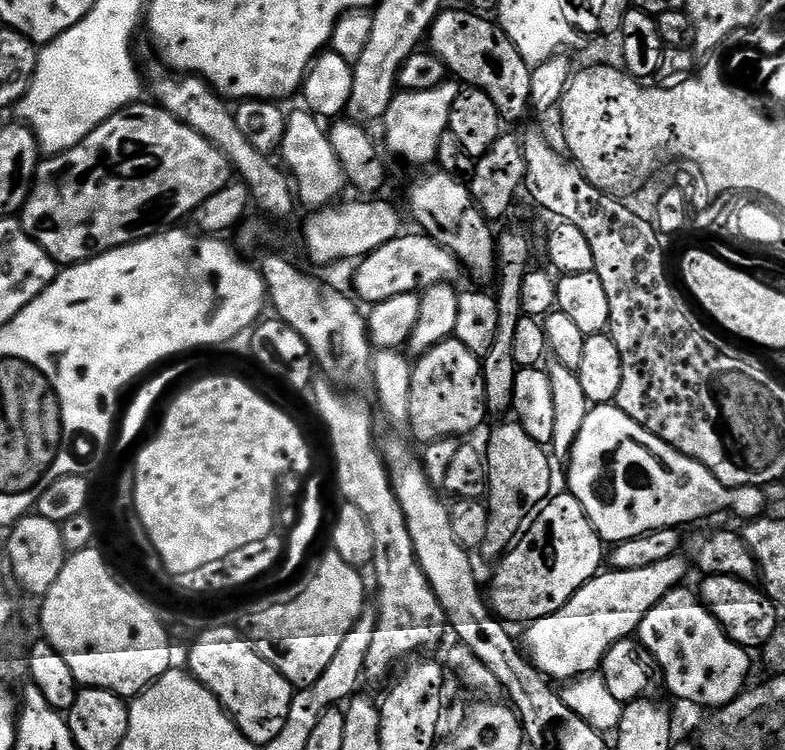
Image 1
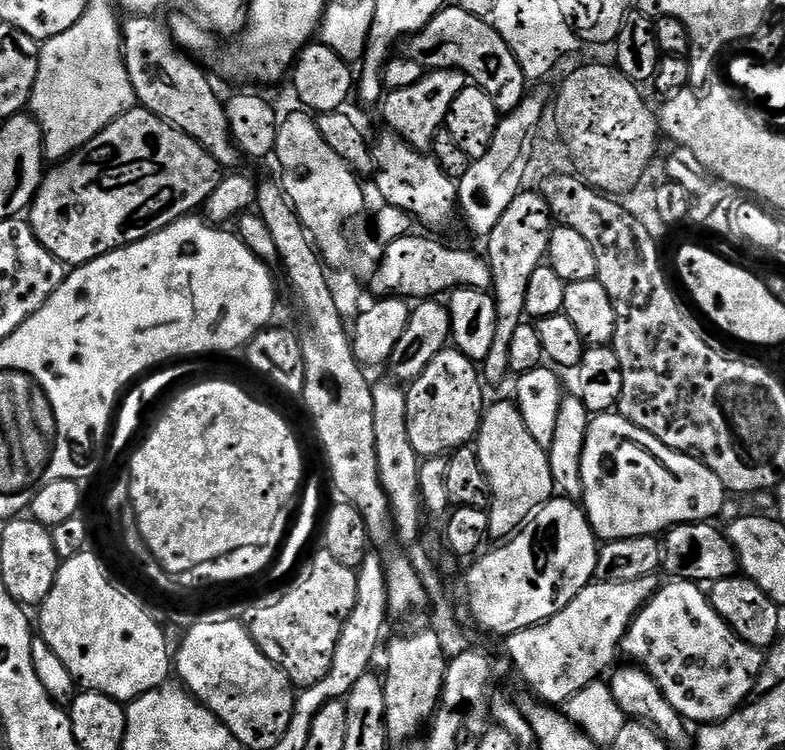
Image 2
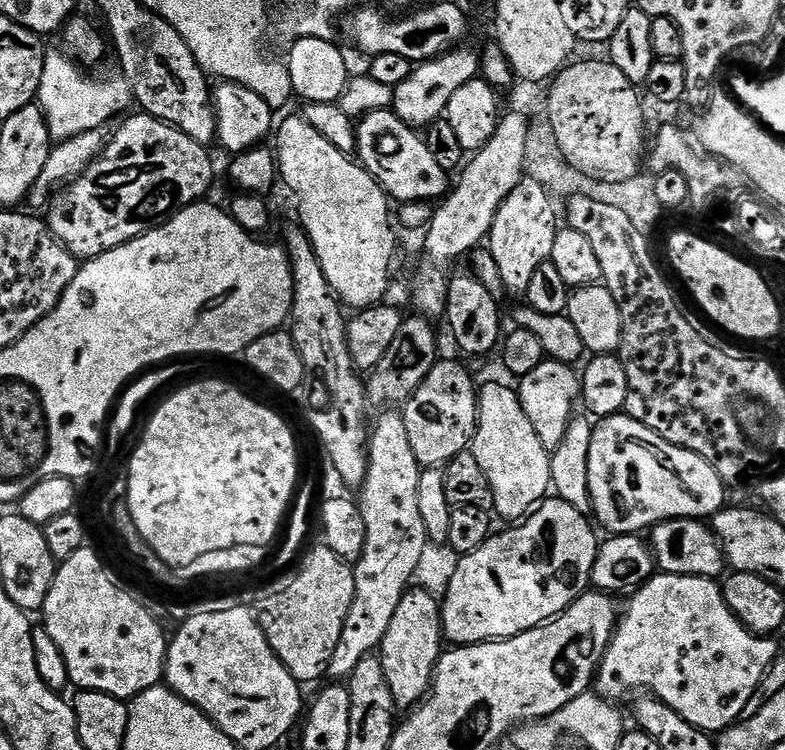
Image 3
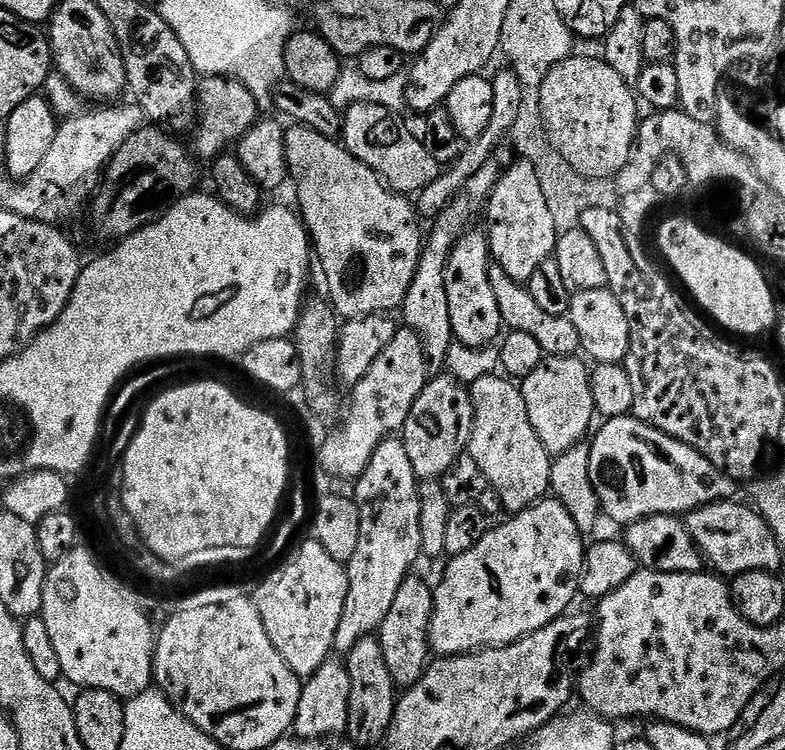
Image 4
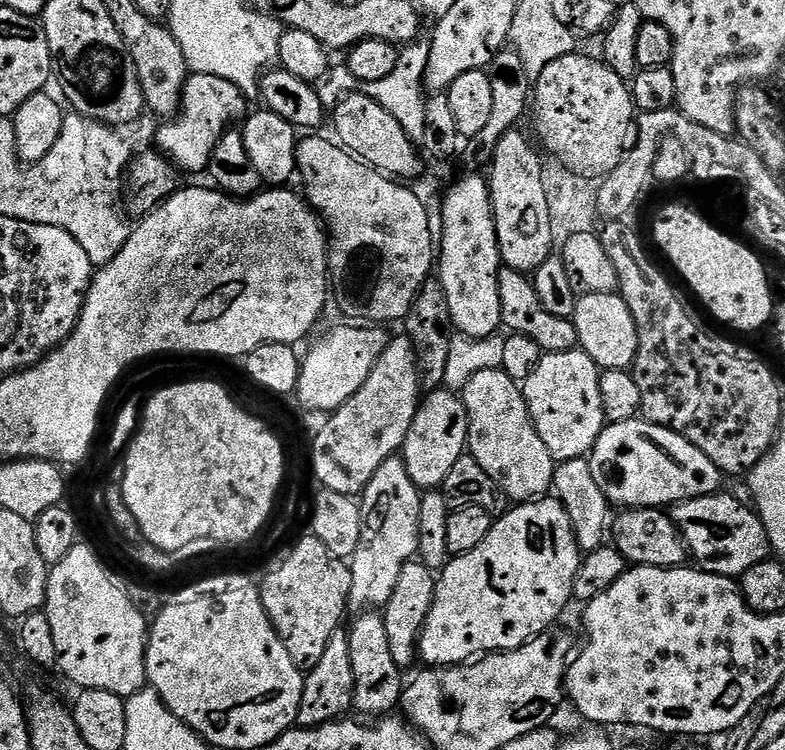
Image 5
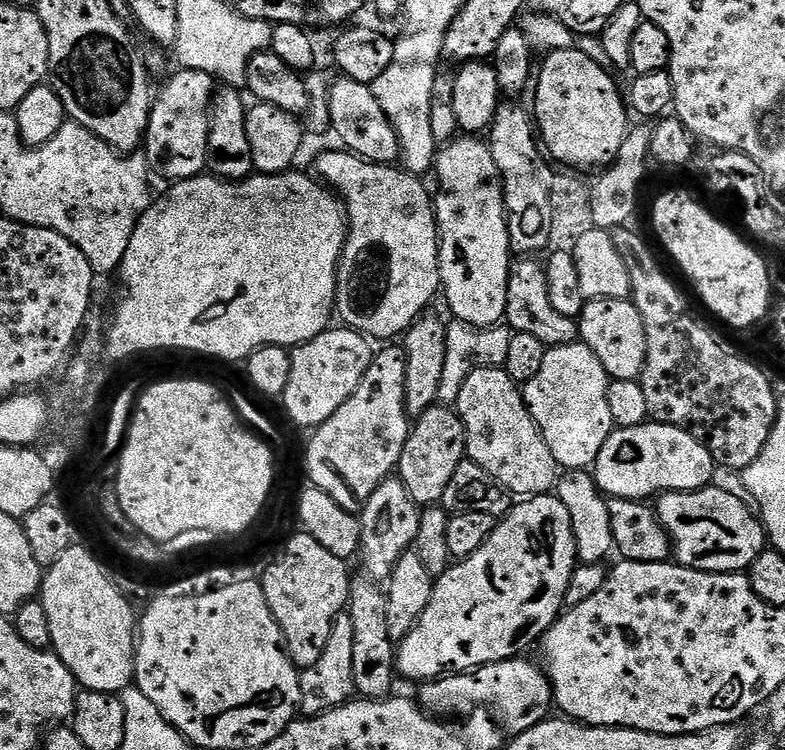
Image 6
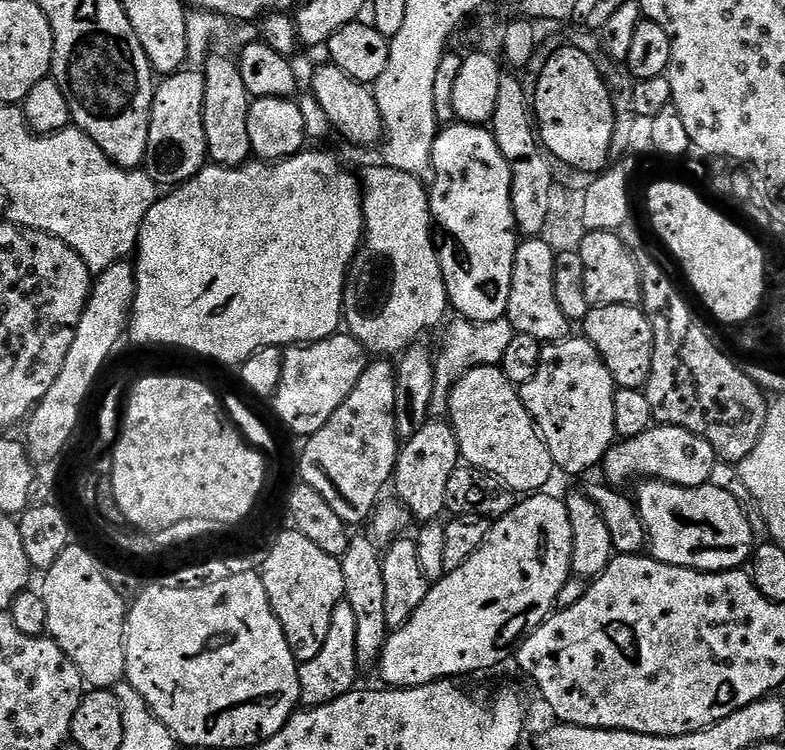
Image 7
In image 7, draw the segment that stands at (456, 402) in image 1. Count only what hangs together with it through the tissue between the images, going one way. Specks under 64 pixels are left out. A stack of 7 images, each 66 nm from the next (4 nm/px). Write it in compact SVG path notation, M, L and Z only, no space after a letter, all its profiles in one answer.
M429 419L418 434L403 441L400 456L396 459L395 499L408 509L408 515L413 521L440 520L446 512L444 503L450 474L454 474L454 470L461 467L461 464L460 443L451 423Z

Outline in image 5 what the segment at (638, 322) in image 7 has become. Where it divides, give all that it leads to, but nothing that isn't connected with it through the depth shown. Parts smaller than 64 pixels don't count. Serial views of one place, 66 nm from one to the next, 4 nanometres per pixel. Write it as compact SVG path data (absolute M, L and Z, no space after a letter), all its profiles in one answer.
M602 292L577 295L576 309L571 321L578 330L579 351L590 354L590 358L594 358L594 362L601 370L631 369L638 354L638 326L634 322L634 314L630 314L630 306L626 306L626 302L619 294Z

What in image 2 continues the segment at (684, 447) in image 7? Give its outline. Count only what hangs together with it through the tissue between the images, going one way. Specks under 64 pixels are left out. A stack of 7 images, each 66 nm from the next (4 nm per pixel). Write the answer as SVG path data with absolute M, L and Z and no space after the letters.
M615 411L591 417L582 460L582 507L601 541L655 537L675 524L712 522L724 508L726 489L702 461L676 452Z

